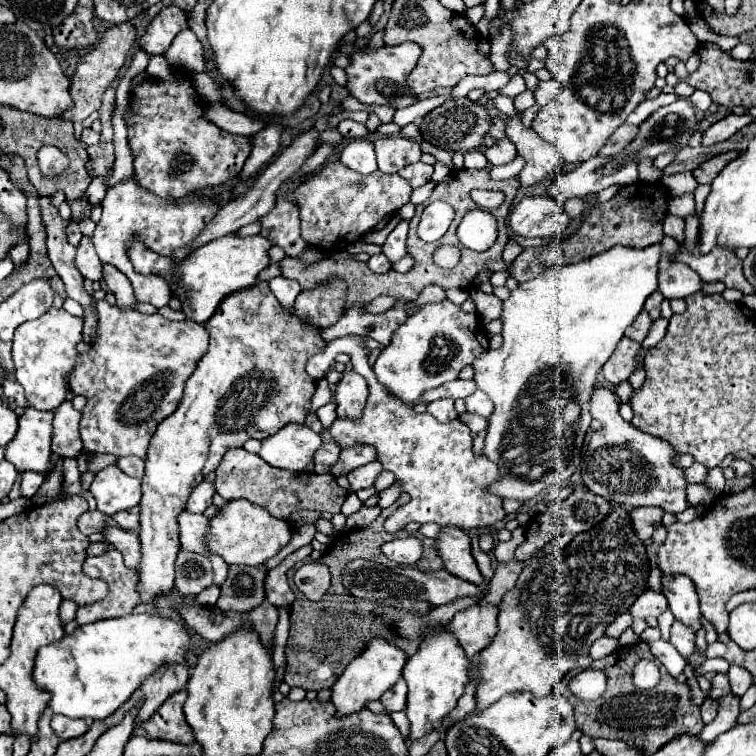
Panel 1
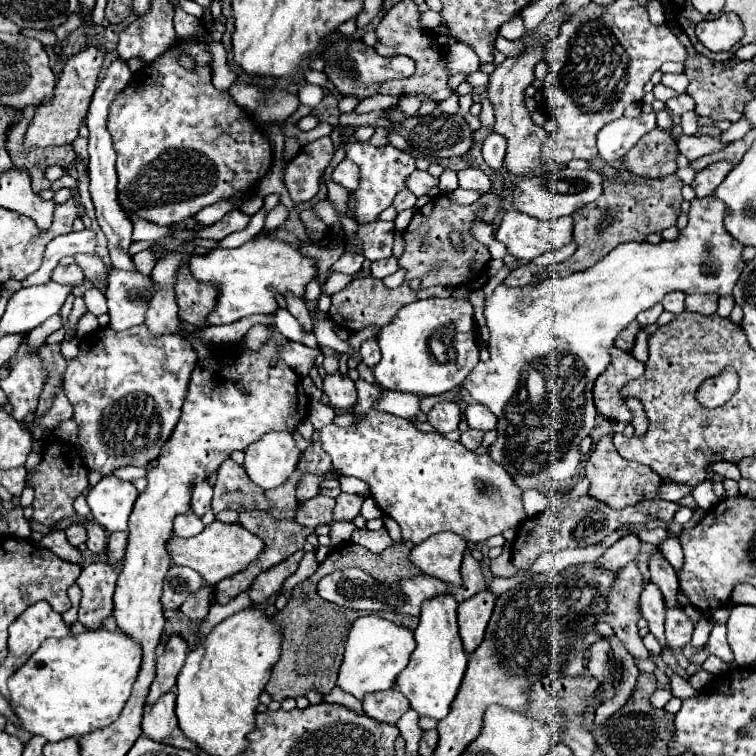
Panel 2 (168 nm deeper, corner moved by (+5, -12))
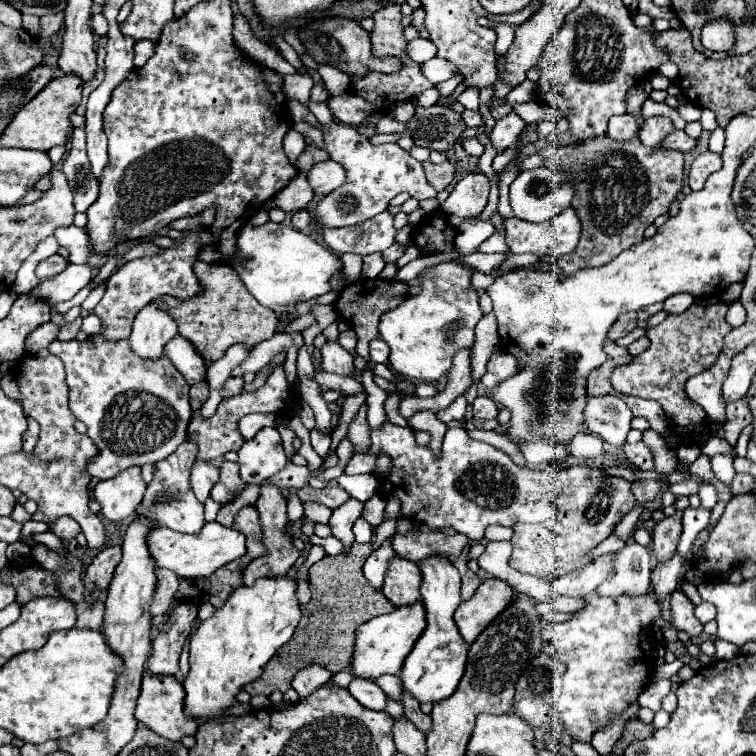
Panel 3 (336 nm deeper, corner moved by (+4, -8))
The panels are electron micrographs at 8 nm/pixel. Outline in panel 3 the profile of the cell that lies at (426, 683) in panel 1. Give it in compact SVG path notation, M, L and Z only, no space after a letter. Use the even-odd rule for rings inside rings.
M434 556L418 564L422 570L422 604L426 608L426 630L414 644L414 650L408 654L400 680L402 686L406 688L408 694L412 694L420 704L424 702L440 702L448 696L454 694L466 666L466 656L468 656L468 644L460 636L456 622L454 622L454 612L458 604L462 602L460 598L460 574L458 570L448 562L444 556Z

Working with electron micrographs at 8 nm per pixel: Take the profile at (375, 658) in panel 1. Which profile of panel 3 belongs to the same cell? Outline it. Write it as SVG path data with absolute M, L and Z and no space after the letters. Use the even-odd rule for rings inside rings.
M422 602L412 606L396 608L390 614L376 616L356 628L356 642L354 642L354 654L352 654L352 676L362 680L376 680L384 674L400 674L402 664L410 650L414 648L418 636L426 628L426 612Z

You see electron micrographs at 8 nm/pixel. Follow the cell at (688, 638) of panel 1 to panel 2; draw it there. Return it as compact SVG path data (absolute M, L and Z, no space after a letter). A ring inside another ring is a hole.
M681 606L667 610L665 636L667 636L669 648L683 648L691 640L693 628L695 626L693 626L691 618L685 614L685 610Z

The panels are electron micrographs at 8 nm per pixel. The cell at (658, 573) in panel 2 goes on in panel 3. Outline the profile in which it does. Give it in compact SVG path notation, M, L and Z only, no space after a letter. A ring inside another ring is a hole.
M682 512L666 516L662 522L656 524L652 532L652 554L658 562L670 560L674 556L680 534L682 534Z

